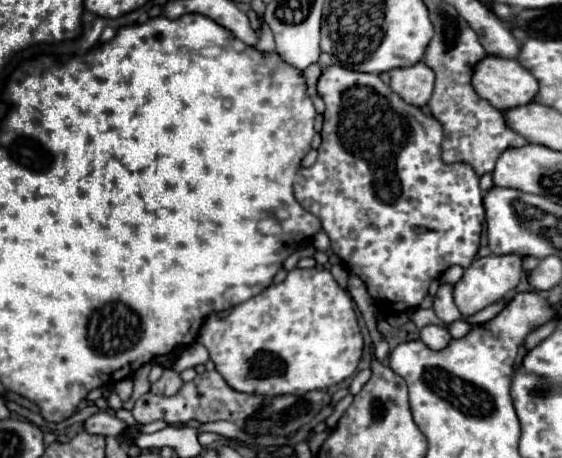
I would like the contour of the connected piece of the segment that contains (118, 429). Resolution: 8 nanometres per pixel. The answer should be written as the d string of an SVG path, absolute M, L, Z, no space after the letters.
M100 412L100 414L94 414L90 416L86 422L84 422L86 430L90 434L100 434L100 436L120 436L124 432L130 430L130 426L122 420L118 420L116 416L110 416L108 412Z

